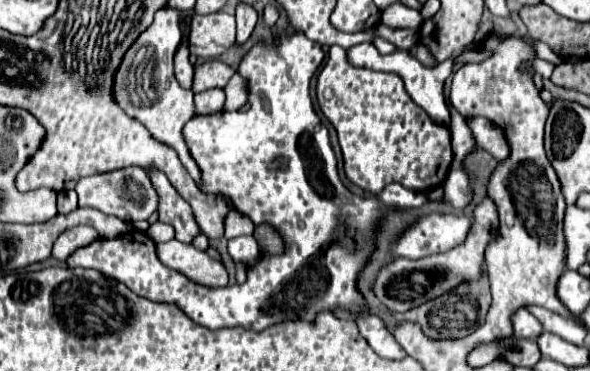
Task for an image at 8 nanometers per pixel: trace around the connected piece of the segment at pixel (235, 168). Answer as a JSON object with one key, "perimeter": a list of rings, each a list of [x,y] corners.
{"perimeter":[[[280,31],[278,33],[278,43],[276,45],[266,45],[266,43],[256,43],[240,61],[238,65],[238,73],[246,79],[248,83],[248,111],[246,113],[216,113],[216,115],[200,115],[200,117],[192,117],[186,125],[184,125],[184,141],[188,143],[188,151],[192,155],[192,159],[196,161],[198,169],[200,169],[200,191],[202,193],[216,193],[216,195],[222,195],[222,197],[228,197],[230,199],[230,205],[240,211],[242,215],[250,217],[254,225],[270,225],[284,241],[284,251],[280,255],[262,255],[260,253],[260,247],[256,243],[256,237],[253,235],[237,237],[227,242],[227,249],[235,262],[243,262],[247,266],[247,279],[246,283],[242,285],[228,285],[228,287],[220,287],[220,289],[212,289],[212,287],[204,287],[204,285],[198,285],[194,281],[190,281],[188,277],[184,277],[182,273],[174,271],[174,269],[168,269],[166,265],[160,263],[160,259],[156,257],[156,245],[154,241],[146,235],[146,233],[140,233],[140,231],[130,231],[126,233],[124,237],[116,237],[116,239],[98,239],[94,241],[92,245],[86,245],[78,251],[74,251],[70,257],[68,257],[68,267],[88,267],[88,269],[96,269],[100,271],[102,275],[106,277],[112,277],[124,285],[128,285],[136,295],[140,297],[146,297],[150,301],[168,301],[168,303],[176,303],[192,321],[208,327],[208,329],[222,329],[222,327],[246,327],[246,329],[254,329],[254,331],[262,331],[270,325],[276,325],[280,321],[286,321],[286,319],[304,319],[304,321],[312,321],[316,317],[318,311],[322,309],[334,309],[334,307],[344,307],[348,309],[350,313],[358,315],[364,311],[364,301],[360,297],[360,293],[356,291],[356,277],[360,273],[360,269],[364,267],[364,263],[368,261],[370,253],[374,251],[374,225],[376,221],[382,217],[382,207],[402,207],[402,209],[408,209],[408,207],[420,207],[424,205],[428,199],[424,193],[418,193],[418,191],[412,191],[412,189],[404,189],[400,183],[392,183],[392,185],[386,185],[382,193],[378,193],[378,197],[372,197],[372,199],[366,199],[366,197],[358,197],[354,193],[350,193],[340,177],[338,177],[338,171],[336,171],[336,157],[334,157],[334,151],[330,147],[330,139],[328,139],[328,129],[320,123],[318,115],[314,113],[314,107],[312,107],[312,97],[310,97],[310,81],[314,77],[314,73],[318,71],[318,67],[322,65],[324,61],[324,51],[322,51],[322,45],[320,43],[314,43],[310,41],[302,31]]]}

